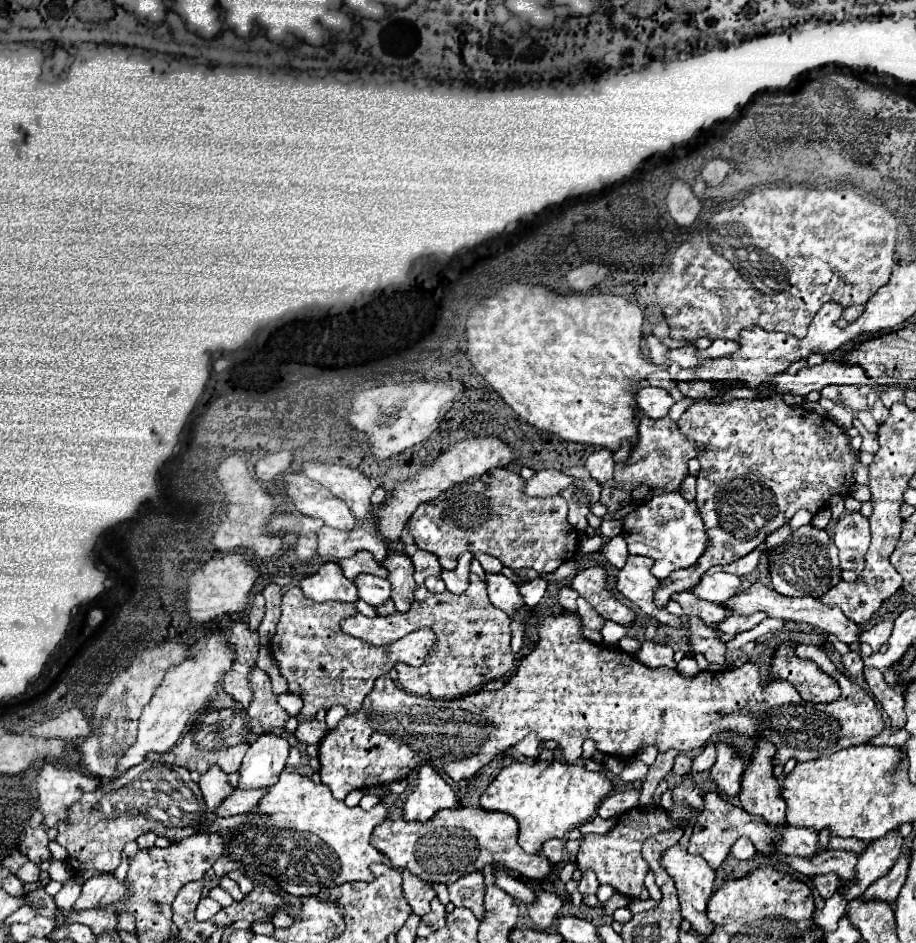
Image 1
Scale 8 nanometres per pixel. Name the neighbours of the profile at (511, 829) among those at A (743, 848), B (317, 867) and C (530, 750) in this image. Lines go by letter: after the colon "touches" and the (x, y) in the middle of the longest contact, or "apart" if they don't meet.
A: apart
B: touches (374, 845)
C: apart

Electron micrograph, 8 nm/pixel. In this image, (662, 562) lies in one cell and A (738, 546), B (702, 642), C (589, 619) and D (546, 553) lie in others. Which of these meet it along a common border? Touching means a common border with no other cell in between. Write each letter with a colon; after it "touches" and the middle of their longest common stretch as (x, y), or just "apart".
A: touches (705, 548)
B: apart
C: apart
D: apart

